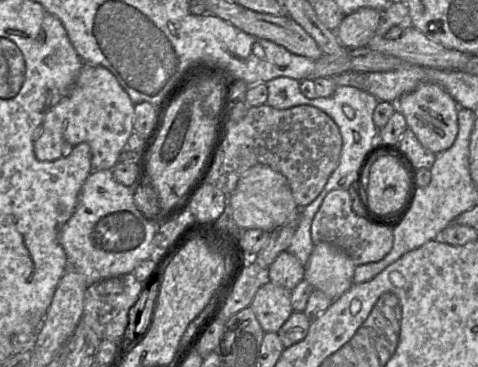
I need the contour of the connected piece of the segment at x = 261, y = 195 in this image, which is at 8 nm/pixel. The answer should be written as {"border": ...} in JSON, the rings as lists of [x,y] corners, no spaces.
{"border":[[[263,164],[251,167],[240,177],[236,188],[228,195],[228,204],[239,230],[259,228],[267,232],[295,220],[302,209],[295,203],[286,178]]]}

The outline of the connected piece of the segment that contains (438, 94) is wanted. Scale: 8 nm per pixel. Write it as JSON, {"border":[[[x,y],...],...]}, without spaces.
{"border":[[[422,83],[396,102],[397,110],[405,117],[407,126],[421,145],[434,154],[449,149],[458,134],[458,104],[442,87],[431,83]]]}

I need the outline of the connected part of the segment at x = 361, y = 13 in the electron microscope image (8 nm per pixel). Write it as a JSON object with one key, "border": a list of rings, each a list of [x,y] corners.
{"border":[[[360,8],[346,15],[336,30],[340,42],[348,49],[367,47],[368,42],[376,35],[381,12],[373,8]]]}

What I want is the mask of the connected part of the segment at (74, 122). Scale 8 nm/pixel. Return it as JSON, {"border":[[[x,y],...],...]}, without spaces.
{"border":[[[84,62],[69,94],[45,116],[43,132],[33,144],[35,157],[39,161],[54,161],[62,157],[64,143],[74,147],[79,143],[85,142],[91,148],[92,169],[112,170],[119,162],[120,151],[134,132],[134,106],[135,104],[131,101],[129,95],[108,69]]]}

